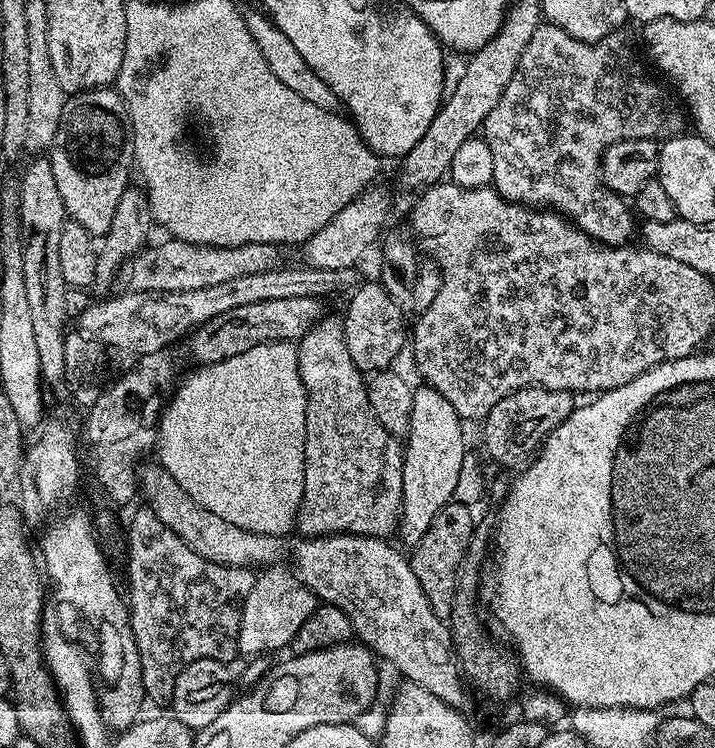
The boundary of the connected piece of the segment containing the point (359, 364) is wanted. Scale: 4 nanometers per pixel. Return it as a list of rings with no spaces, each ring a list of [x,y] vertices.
[[[365,282],[347,297],[348,309],[342,312],[344,350],[361,373],[382,372],[393,367],[396,355],[406,348],[405,313],[379,282]]]

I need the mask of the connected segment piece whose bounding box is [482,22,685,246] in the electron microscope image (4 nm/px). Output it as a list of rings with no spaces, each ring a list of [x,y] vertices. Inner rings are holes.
[[[541,23],[536,28],[533,37],[530,38],[530,42],[518,62],[514,78],[510,78],[510,84],[506,86],[502,98],[498,98],[498,106],[494,106],[494,110],[490,110],[490,114],[484,119],[482,125],[482,138],[490,146],[490,154],[494,158],[494,174],[492,175],[491,187],[495,188],[507,200],[513,200],[515,204],[526,204],[530,208],[541,210],[551,209],[551,211],[563,216],[565,220],[572,221],[592,240],[613,246],[624,246],[631,241],[628,239],[632,236],[633,213],[630,208],[630,213],[628,213],[628,208],[624,205],[627,204],[625,197],[619,196],[617,192],[611,192],[609,188],[604,186],[601,178],[600,162],[605,150],[614,142],[622,140],[653,139],[662,142],[672,136],[681,135],[685,131],[685,113],[679,105],[674,106],[670,102],[667,92],[648,76],[633,48],[623,36],[624,34],[620,32],[612,33],[604,39],[588,44],[584,40],[578,40],[567,34],[556,24]]]

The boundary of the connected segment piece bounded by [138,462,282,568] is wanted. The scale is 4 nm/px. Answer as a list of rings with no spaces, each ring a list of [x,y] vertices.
[[[159,463],[146,464],[138,472],[138,492],[142,498],[144,495],[143,503],[152,509],[166,527],[174,530],[174,534],[178,534],[178,538],[182,538],[186,546],[190,546],[202,558],[212,560],[216,564],[239,568],[257,566],[256,564],[272,566],[279,561],[276,559],[280,556],[281,537],[247,532],[242,526],[234,526],[234,522],[218,518],[218,514],[195,504],[182,490],[182,486],[178,486],[178,482],[174,482],[171,474],[161,468]]]

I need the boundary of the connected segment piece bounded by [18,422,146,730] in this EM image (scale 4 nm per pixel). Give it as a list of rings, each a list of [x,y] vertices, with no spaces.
[[[51,422],[45,423],[43,427],[35,433],[36,441],[32,445],[25,447],[23,449],[21,458],[20,458],[20,470],[18,473],[19,479],[24,480],[24,504],[22,503],[22,508],[25,513],[28,512],[37,512],[38,515],[44,516],[47,512],[52,512],[48,516],[48,521],[44,524],[44,533],[40,536],[40,548],[38,544],[38,556],[42,561],[43,571],[46,573],[46,580],[49,585],[52,584],[56,587],[56,596],[65,604],[68,608],[73,608],[78,615],[81,616],[84,620],[89,620],[90,623],[96,627],[96,636],[100,639],[100,653],[97,654],[96,660],[94,656],[94,676],[98,681],[96,684],[96,703],[100,705],[100,717],[104,719],[104,724],[109,730],[123,730],[129,728],[131,724],[136,723],[137,720],[141,719],[142,712],[140,712],[140,703],[145,703],[146,697],[144,695],[144,687],[142,686],[142,664],[140,662],[140,655],[138,654],[138,646],[134,642],[134,634],[132,633],[132,622],[130,619],[130,613],[128,610],[128,605],[126,603],[125,597],[122,595],[121,589],[120,592],[116,589],[116,580],[114,577],[108,573],[108,560],[106,557],[100,553],[100,544],[101,541],[98,539],[98,533],[94,527],[93,517],[88,516],[88,512],[84,508],[64,508],[68,504],[68,499],[76,492],[76,487],[80,484],[80,468],[76,465],[76,440],[63,428],[60,424],[51,424]]]

